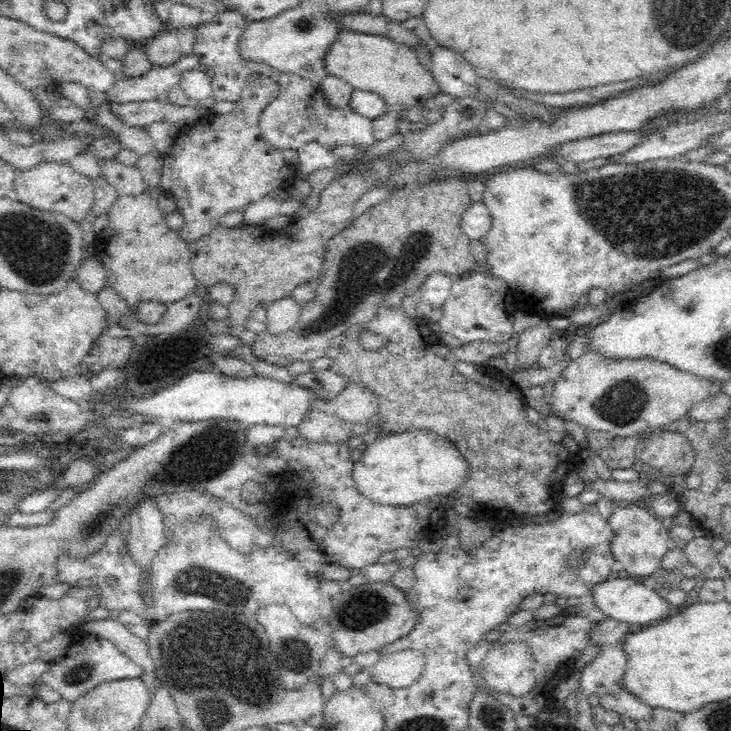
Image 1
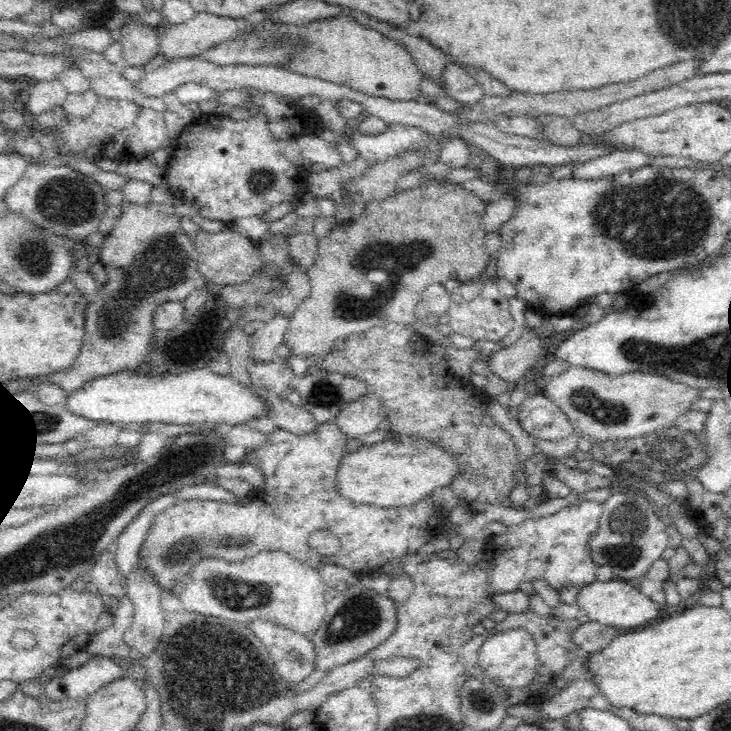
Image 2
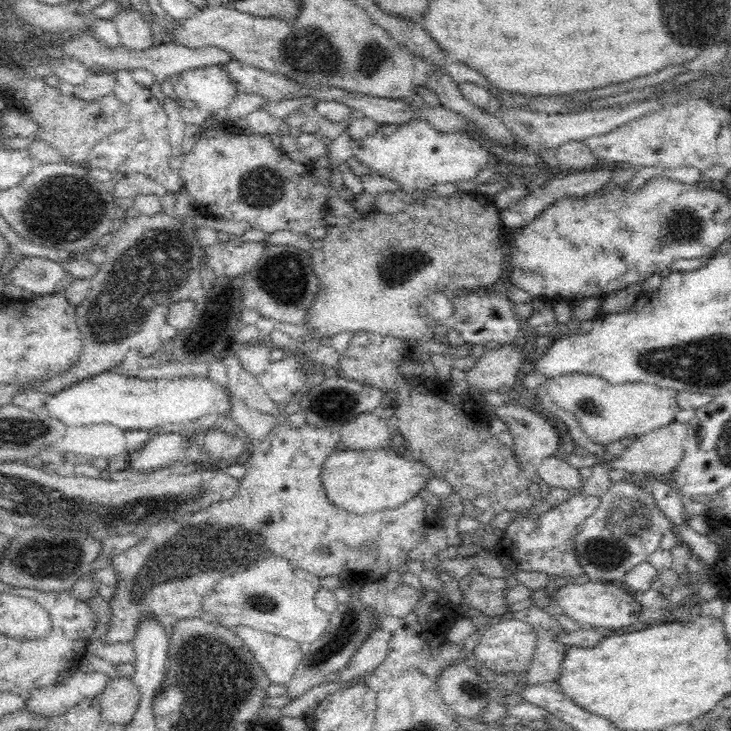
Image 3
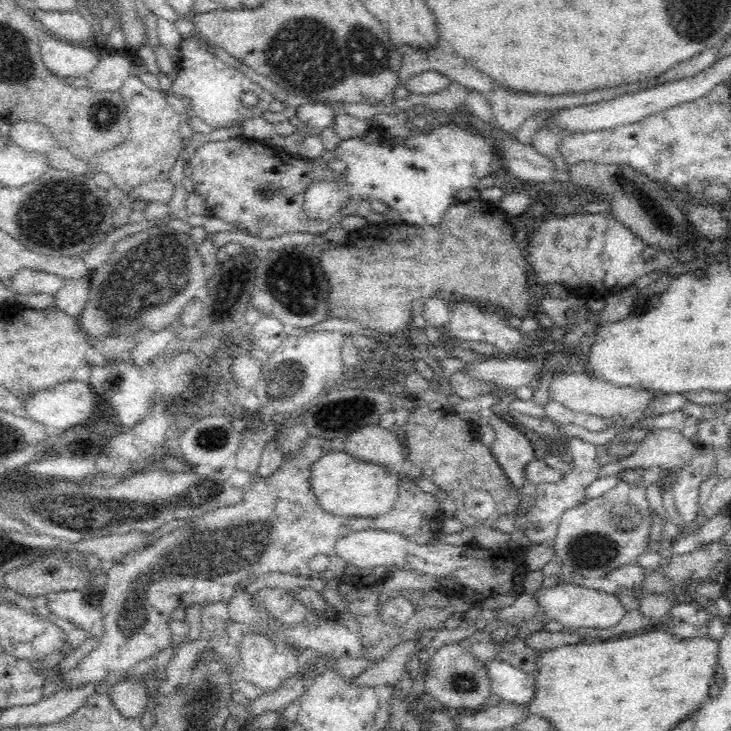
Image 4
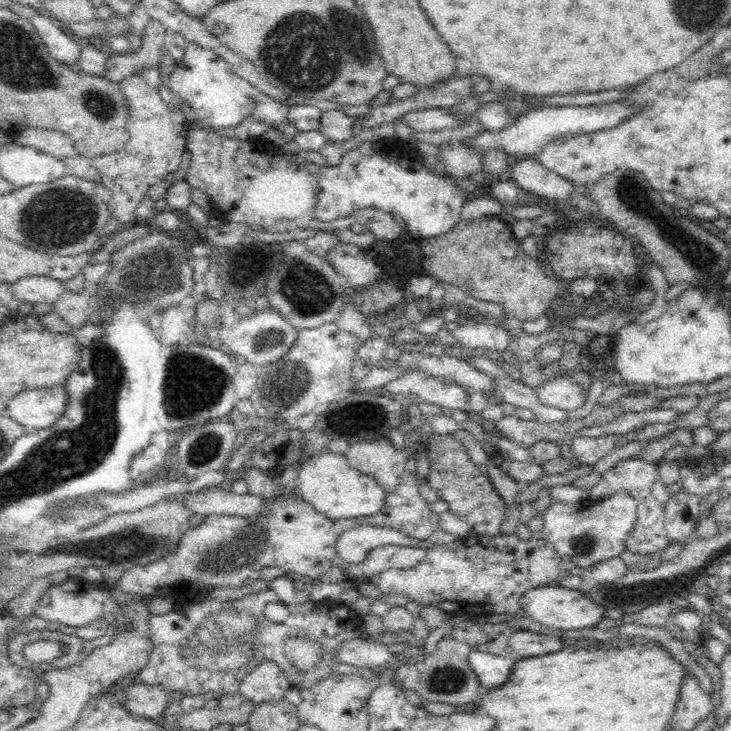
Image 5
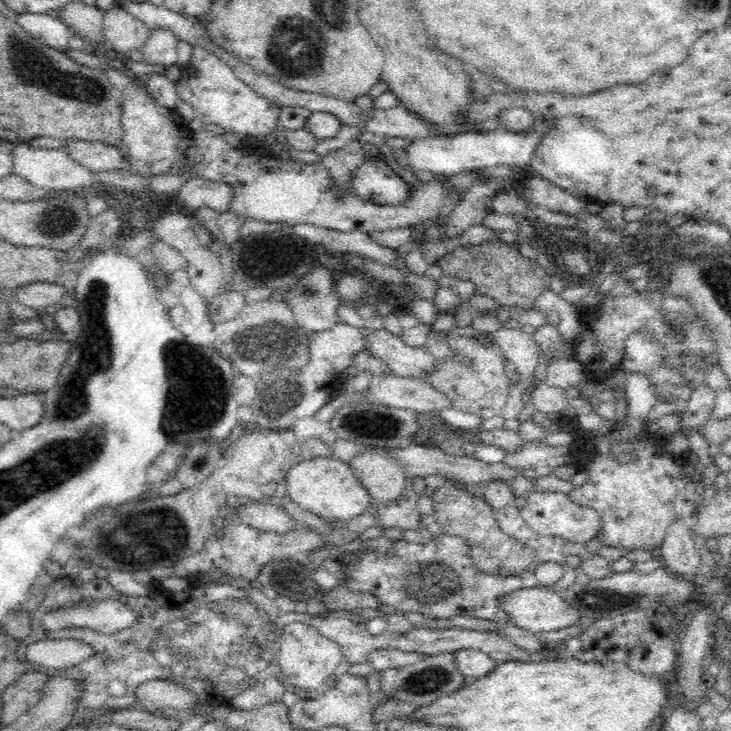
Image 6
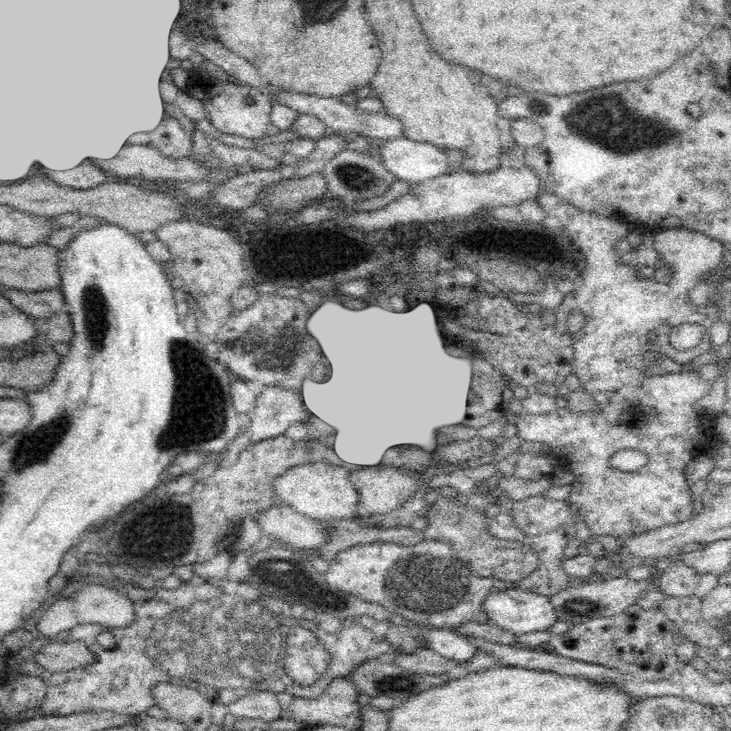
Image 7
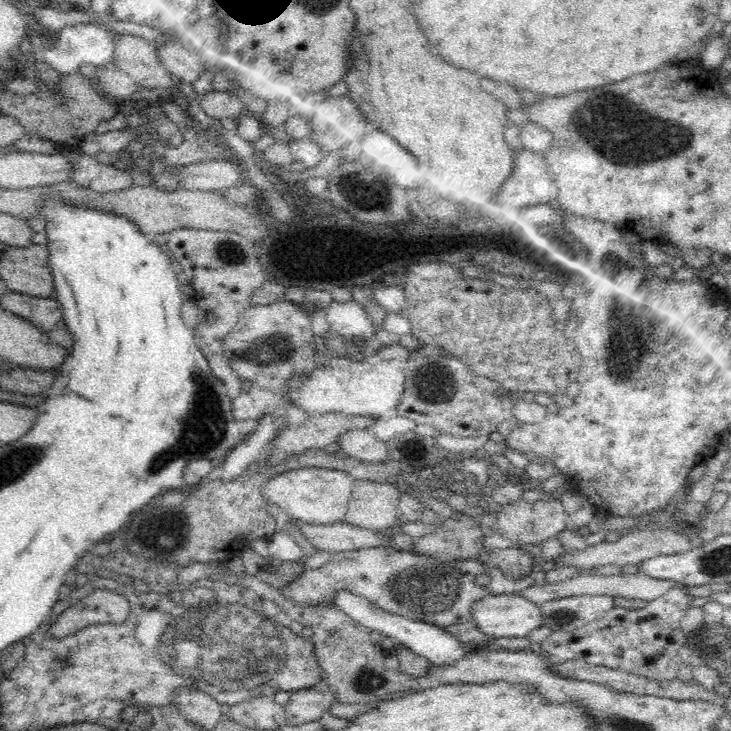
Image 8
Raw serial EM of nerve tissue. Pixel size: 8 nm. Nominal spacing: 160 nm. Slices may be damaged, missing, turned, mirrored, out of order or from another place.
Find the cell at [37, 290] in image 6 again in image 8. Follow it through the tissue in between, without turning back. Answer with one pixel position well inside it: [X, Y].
[44, 313]

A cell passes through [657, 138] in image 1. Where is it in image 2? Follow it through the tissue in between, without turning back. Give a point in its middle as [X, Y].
[622, 161]

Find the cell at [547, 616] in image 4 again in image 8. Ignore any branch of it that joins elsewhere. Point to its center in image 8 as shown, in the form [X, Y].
[497, 616]

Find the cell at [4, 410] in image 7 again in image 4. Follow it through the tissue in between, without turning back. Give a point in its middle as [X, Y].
[72, 403]

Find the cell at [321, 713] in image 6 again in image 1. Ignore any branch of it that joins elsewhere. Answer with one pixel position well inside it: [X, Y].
[351, 716]

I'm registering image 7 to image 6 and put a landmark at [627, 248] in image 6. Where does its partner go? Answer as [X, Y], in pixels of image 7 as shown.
[627, 248]

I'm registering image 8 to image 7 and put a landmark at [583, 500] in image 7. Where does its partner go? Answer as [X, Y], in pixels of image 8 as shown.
[586, 502]

